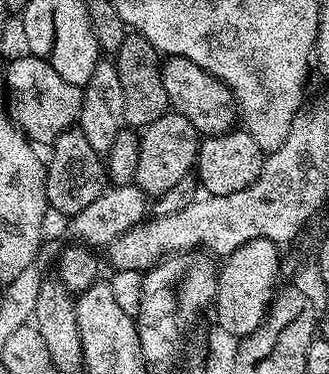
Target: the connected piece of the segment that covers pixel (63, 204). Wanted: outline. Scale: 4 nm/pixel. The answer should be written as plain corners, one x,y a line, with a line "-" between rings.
79,128
67,129
58,135
50,146
52,158
47,158
44,175
44,190
49,206
64,213
65,218
78,215
89,203
94,203
98,195
102,195
106,188
106,165
102,154
90,147
89,140
80,132

